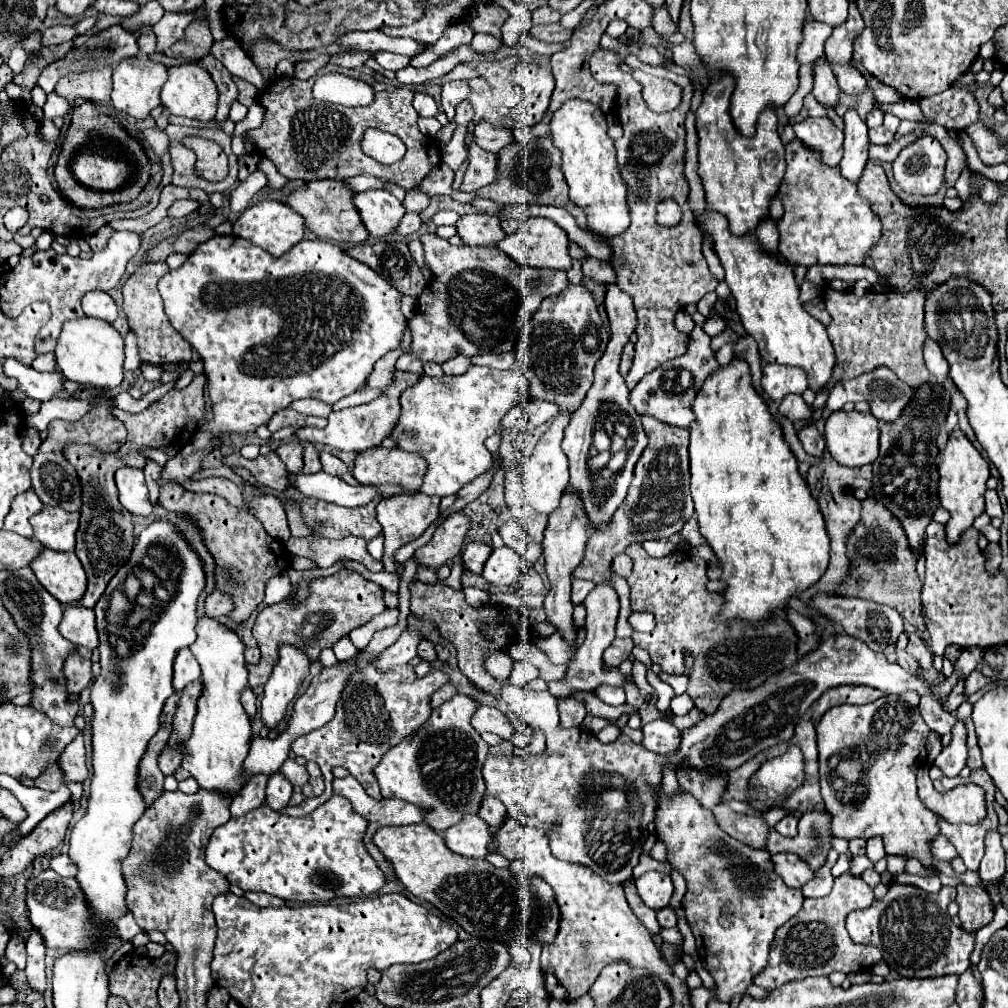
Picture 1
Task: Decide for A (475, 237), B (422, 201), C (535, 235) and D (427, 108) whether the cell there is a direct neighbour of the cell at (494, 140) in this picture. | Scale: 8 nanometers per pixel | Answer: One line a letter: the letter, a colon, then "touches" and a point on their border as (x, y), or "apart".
A: apart
B: apart
C: apart
D: apart

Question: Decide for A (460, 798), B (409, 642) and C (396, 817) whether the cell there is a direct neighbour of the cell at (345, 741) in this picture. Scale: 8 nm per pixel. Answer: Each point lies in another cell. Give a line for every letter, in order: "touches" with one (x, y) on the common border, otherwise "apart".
A: touches (390, 748)
B: touches (388, 668)
C: touches (363, 788)

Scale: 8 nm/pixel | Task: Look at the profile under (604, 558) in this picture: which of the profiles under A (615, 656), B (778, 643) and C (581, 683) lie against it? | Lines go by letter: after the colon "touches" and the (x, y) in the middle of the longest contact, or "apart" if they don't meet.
A: touches (623, 637)
B: touches (629, 596)
C: touches (618, 602)

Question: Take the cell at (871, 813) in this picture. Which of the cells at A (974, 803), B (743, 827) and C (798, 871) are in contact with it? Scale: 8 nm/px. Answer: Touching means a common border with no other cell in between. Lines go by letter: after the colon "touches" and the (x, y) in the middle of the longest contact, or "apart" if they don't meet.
A: touches (920, 798)
B: apart
C: apart

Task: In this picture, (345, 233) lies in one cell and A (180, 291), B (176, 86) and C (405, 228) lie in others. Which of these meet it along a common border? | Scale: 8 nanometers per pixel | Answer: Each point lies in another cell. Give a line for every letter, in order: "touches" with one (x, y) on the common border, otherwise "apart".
A: touches (329, 240)
B: apart
C: apart

